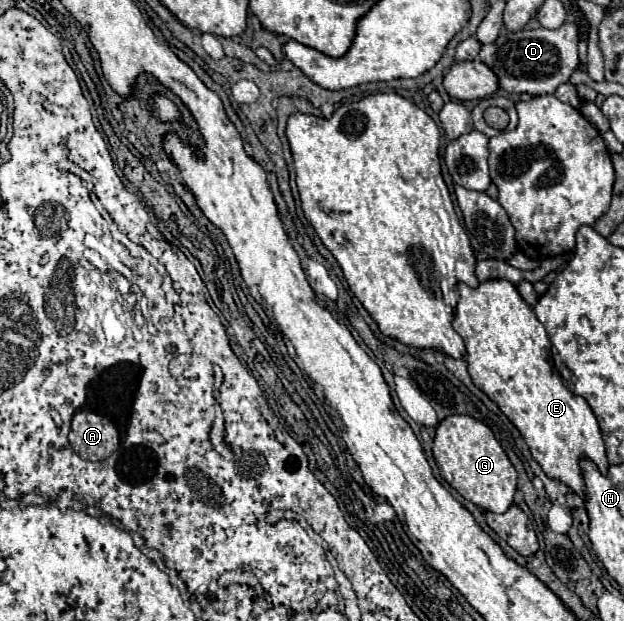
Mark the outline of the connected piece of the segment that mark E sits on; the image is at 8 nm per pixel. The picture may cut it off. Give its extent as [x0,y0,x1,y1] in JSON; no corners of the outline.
[453,279,607,497]

